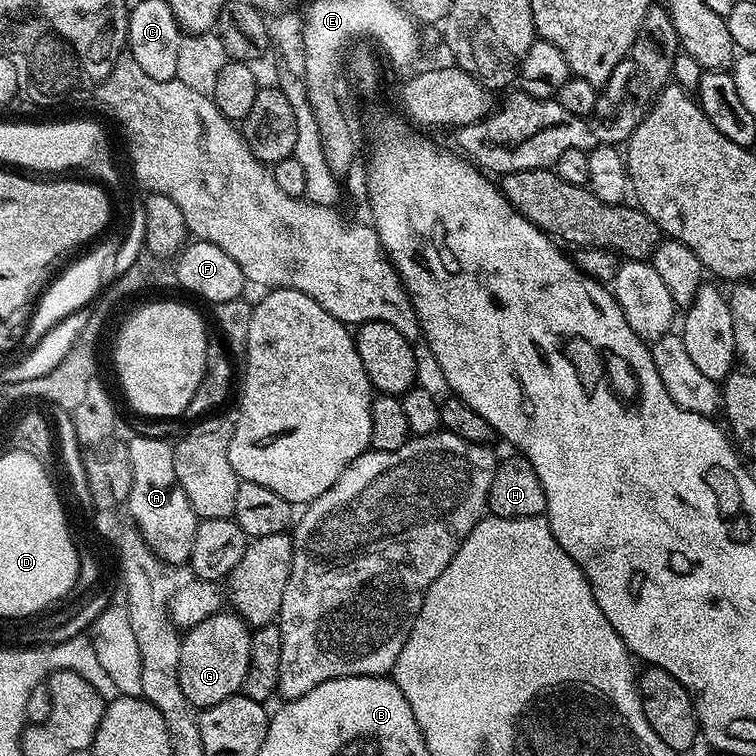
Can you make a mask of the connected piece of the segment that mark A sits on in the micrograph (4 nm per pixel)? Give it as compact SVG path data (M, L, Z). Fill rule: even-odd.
M136 436L133 440L127 441L130 450L130 470L134 470L134 482L132 483L132 492L128 495L126 511L132 515L131 523L136 531L142 534L142 538L154 550L154 554L160 560L170 566L182 566L188 564L190 550L194 550L194 534L198 518L190 506L190 498L186 498L186 490L176 481L174 474L174 454L172 453L173 445L167 444L164 440L159 440L156 436Z

